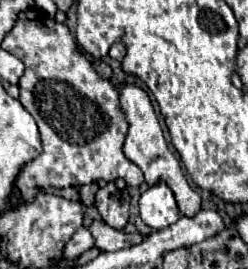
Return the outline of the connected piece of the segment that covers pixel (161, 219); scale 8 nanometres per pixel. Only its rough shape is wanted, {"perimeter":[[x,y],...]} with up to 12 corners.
{"perimeter":[[164,182],[142,192],[140,218],[152,230],[180,218]]}

